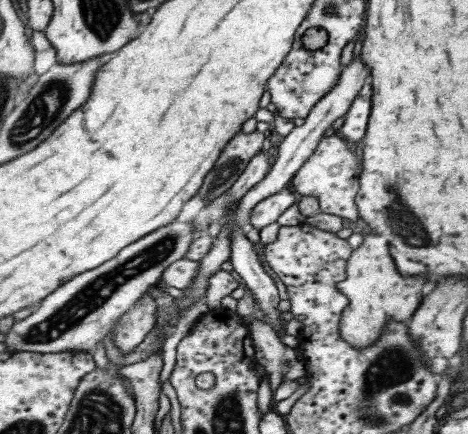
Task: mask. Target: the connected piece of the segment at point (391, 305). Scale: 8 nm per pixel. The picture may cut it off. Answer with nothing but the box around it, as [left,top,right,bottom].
[335,231,423,348]

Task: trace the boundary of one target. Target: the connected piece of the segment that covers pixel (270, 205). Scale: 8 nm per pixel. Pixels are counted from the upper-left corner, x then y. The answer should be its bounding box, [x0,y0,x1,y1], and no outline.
[250,186,297,230]

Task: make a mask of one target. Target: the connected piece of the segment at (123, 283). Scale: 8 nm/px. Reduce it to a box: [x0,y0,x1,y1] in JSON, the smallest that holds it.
[4,220,195,352]

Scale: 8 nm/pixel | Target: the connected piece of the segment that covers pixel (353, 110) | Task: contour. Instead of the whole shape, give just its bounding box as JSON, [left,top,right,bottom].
[339,83,371,142]

